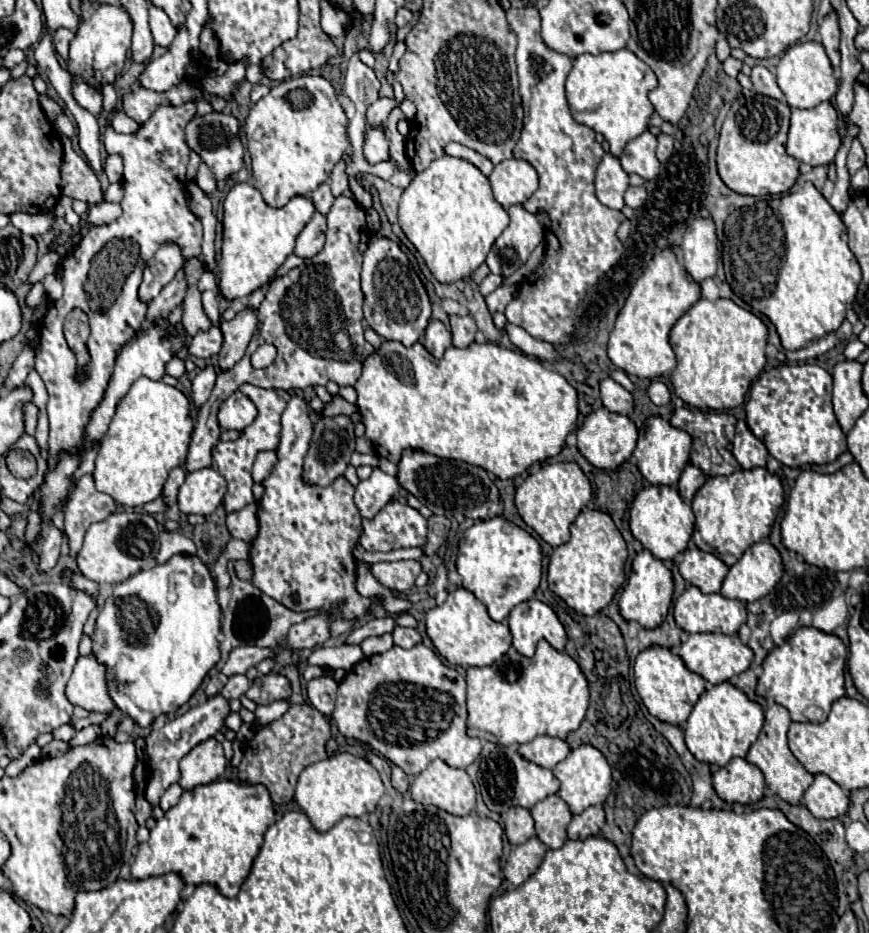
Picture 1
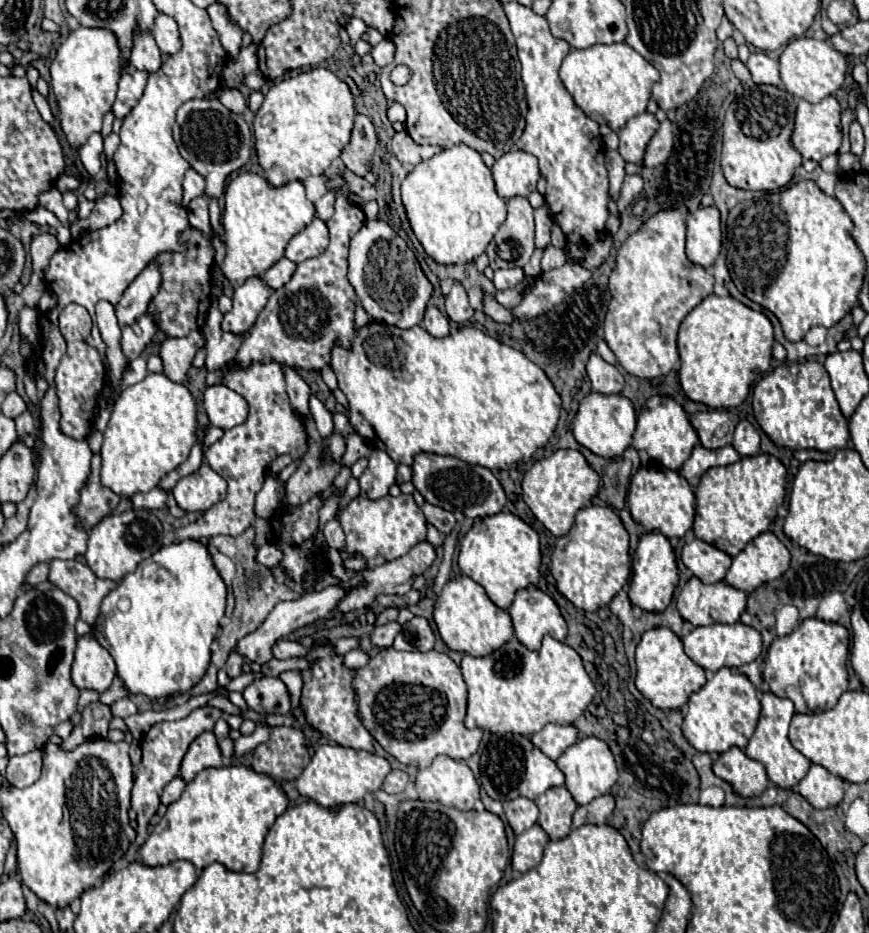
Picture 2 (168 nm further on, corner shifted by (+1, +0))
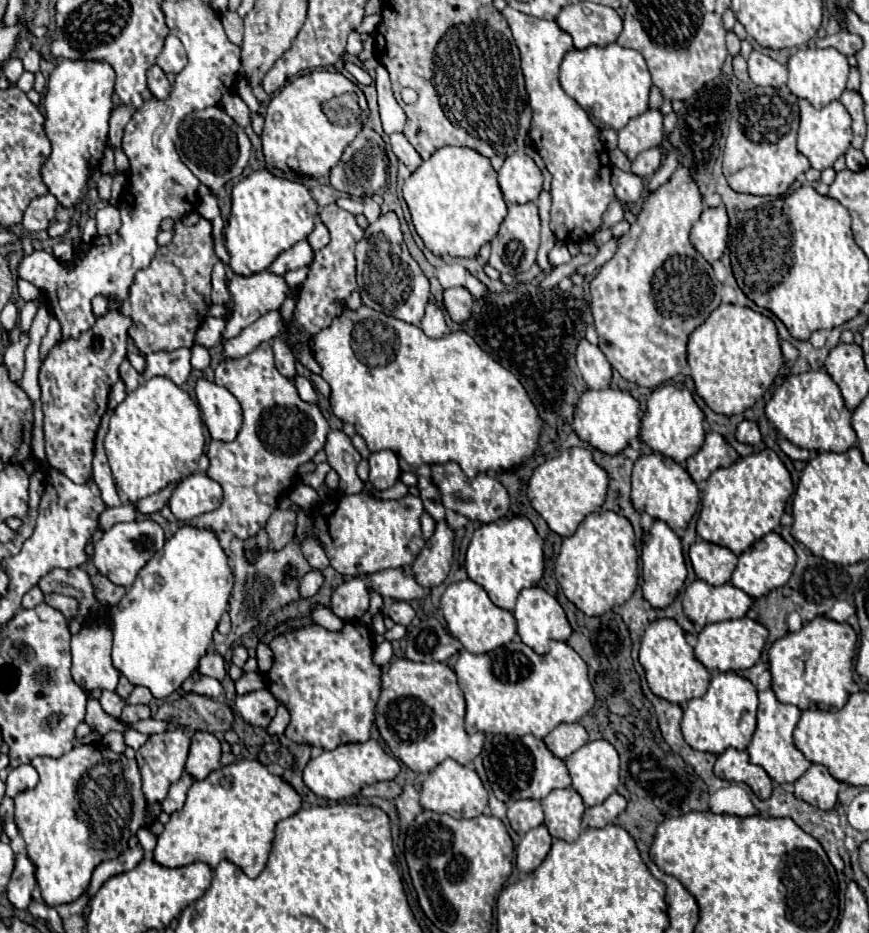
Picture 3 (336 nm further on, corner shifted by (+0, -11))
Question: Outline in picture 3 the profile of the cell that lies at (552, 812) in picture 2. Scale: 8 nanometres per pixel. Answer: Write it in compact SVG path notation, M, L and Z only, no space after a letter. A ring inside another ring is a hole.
M566 787L552 791L540 803L548 833L554 839L564 839L568 843L576 841L582 831L582 797L572 787Z

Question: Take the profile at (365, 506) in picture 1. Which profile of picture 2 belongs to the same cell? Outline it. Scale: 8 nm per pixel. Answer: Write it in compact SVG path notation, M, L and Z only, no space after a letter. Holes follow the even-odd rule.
M373 450L369 456L369 466L359 478L361 496L377 500L389 492L389 486L395 484L397 464L385 450Z

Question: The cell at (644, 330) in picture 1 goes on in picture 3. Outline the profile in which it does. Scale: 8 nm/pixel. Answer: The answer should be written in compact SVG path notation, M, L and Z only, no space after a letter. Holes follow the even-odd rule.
M678 167L666 185L646 197L636 223L620 237L616 255L590 281L598 347L612 369L640 387L656 389L686 367L688 335L720 305L722 283L688 241L700 213L700 191L688 171Z

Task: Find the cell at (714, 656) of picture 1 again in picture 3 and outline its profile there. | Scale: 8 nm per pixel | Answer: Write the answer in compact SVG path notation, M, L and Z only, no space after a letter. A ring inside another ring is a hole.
M742 617L736 621L722 621L706 625L700 635L698 643L694 645L694 657L708 669L708 671L742 671L750 669L758 663L764 643L768 637L768 629L762 627L758 621Z

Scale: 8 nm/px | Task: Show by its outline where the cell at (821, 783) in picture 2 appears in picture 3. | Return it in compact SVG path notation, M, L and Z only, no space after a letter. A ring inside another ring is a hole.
M810 765L810 769L794 781L794 795L822 811L830 811L838 801L838 787L840 783L824 765Z

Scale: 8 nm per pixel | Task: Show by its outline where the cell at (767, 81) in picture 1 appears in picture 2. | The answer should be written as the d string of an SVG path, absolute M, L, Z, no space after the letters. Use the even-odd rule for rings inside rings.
M753 52L747 60L747 68L755 84L773 84L773 86L781 84L779 62L769 58L765 52Z

